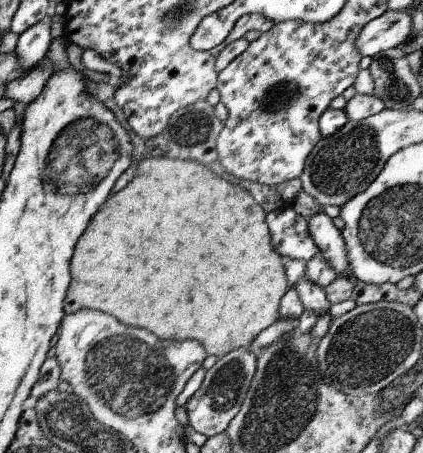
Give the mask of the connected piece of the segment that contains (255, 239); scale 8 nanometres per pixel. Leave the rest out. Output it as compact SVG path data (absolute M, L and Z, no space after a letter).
M163 156L143 158L134 164L137 164L137 168L133 179L123 189L109 195L104 205L92 217L91 223L85 228L84 235L80 237L76 245L71 259L72 283L68 287L64 310L67 314L72 314L85 308L101 309L105 313L113 313L113 317L117 317L119 321L125 321L125 325L153 329L157 337L195 339L195 341L201 341L201 345L207 343L209 355L217 355L219 358L233 350L247 348L263 329L267 329L278 319L280 301L289 289L287 271L284 269L285 259L276 252L274 247L271 247L272 234L269 235L263 209L255 203L255 199L247 193L245 188L241 189L237 184L221 177L216 169L209 169L195 160Z

